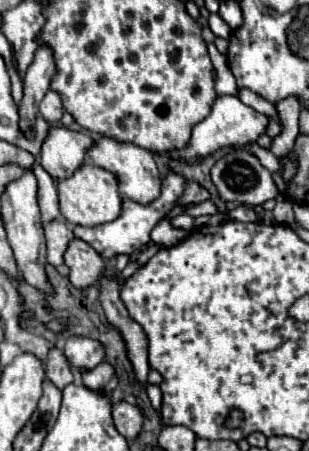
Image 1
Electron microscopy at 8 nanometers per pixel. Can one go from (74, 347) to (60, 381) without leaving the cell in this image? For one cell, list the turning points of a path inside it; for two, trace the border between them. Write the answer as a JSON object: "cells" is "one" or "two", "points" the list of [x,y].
{"cells":"two","points":[[60,346],[63,350],[63,353],[65,354],[65,357],[67,358],[67,361],[70,363],[72,370],[74,370],[76,374]]}

